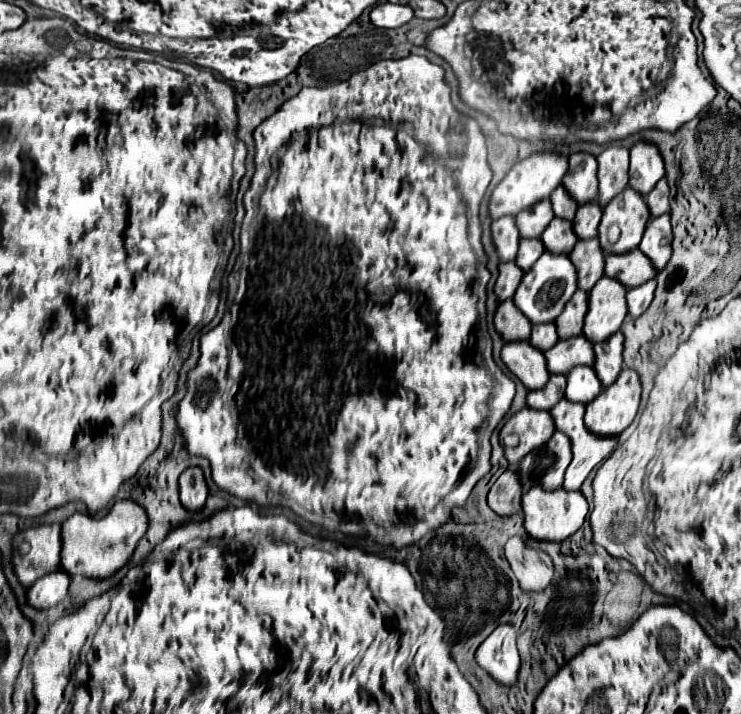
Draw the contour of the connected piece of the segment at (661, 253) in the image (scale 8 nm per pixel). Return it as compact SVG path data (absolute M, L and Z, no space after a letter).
M658 216L648 220L646 224L646 232L644 238L640 242L640 250L644 252L644 256L652 262L656 272L662 272L664 266L668 264L670 256L672 256L672 226L670 226L670 216Z

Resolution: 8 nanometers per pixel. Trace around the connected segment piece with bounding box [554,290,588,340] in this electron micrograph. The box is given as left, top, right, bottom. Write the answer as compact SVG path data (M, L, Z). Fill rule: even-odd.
M578 290L572 296L572 300L568 300L562 314L556 318L554 324L556 324L558 336L562 340L572 338L572 336L580 336L580 324L584 324L584 300L588 300L588 294Z

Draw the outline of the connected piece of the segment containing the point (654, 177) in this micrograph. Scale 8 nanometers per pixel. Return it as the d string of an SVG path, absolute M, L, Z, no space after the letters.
M638 142L630 150L630 182L628 186L646 196L656 182L664 178L664 162L656 146Z

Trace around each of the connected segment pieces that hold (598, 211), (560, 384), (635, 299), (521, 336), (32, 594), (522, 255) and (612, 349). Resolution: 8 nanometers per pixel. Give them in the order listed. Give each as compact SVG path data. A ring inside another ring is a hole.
M596 202L578 206L576 216L574 216L574 222L572 222L576 236L578 236L580 240L596 238L596 236L598 236L600 218L602 218L602 208L600 208Z
M550 376L548 384L542 390L528 392L528 408L550 410L564 396L564 380L566 376Z
M648 280L646 284L642 284L640 288L632 288L626 292L626 304L628 304L628 314L632 318L638 318L652 302L654 296L654 288L656 288L656 280Z
M506 300L504 304L498 306L494 314L494 328L504 342L516 342L516 340L528 340L532 324L528 324L528 320L520 316L520 310L512 304L512 300Z
M56 570L48 576L42 576L26 590L26 602L36 610L48 610L56 606L62 598L66 598L70 586L70 576L62 570Z
M522 240L520 242L520 250L516 256L516 264L518 268L522 268L524 272L528 272L528 268L532 268L532 264L540 258L540 254L544 252L544 246L540 244L540 240Z
M616 332L614 336L610 336L608 340L594 344L594 372L602 384L602 388L608 388L618 372L622 370L622 360L620 360L620 352L622 352L622 332Z

